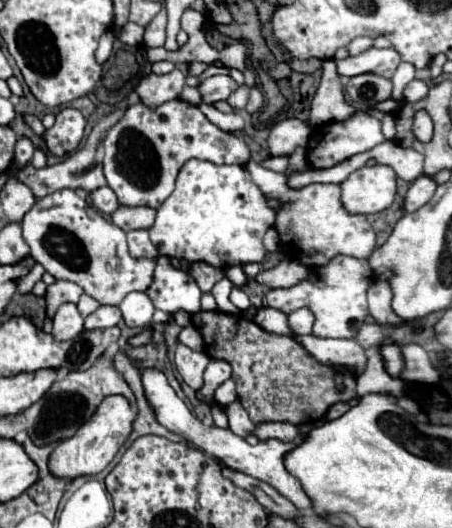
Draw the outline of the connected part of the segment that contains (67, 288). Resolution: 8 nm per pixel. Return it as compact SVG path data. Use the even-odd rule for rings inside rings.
M58 280L56 284L48 286L46 292L46 302L48 302L48 318L52 318L58 310L60 304L64 302L78 302L82 294L82 288L74 282L66 282L66 280Z

